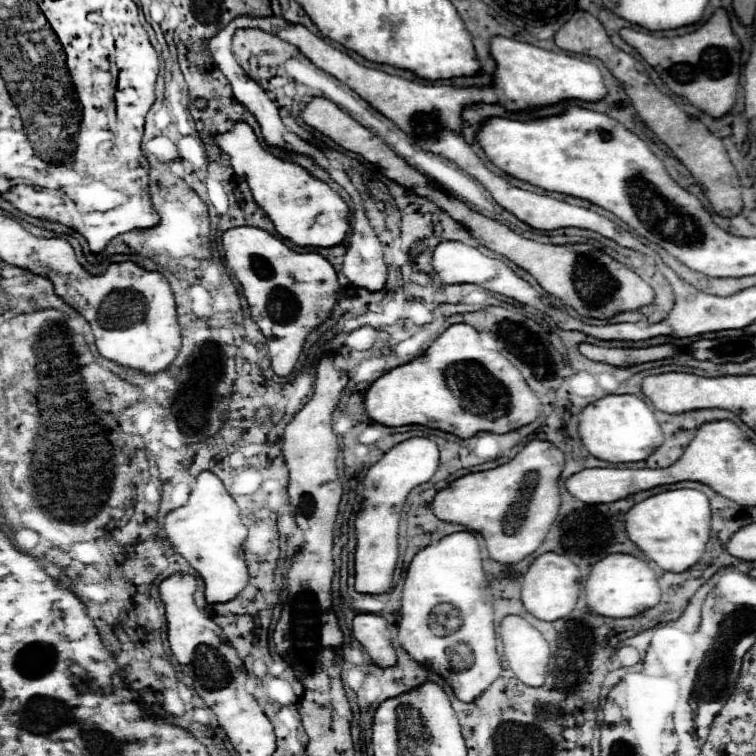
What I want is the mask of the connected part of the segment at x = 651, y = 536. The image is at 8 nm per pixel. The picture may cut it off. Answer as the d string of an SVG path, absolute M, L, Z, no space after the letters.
M666 490L636 504L626 516L628 538L662 570L684 572L694 566L710 538L710 504L700 490Z

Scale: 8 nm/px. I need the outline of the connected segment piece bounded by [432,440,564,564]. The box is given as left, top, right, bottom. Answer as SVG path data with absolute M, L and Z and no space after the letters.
M546 440L528 442L510 462L484 472L466 474L440 490L432 512L444 520L468 526L484 536L490 558L500 564L516 564L530 556L546 538L560 506L560 472L564 454Z

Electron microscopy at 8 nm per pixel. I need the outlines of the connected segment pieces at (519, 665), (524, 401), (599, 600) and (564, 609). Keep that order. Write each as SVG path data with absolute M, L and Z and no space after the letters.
M506 616L500 624L500 640L516 678L528 686L542 686L550 660L544 636L522 616Z
M452 324L432 342L426 354L380 376L368 388L364 404L368 416L378 424L384 426L422 424L428 428L450 432L458 438L472 438L476 432L506 434L510 430L534 422L540 412L540 400L528 388L526 380L520 376L520 370L512 362L508 362L500 352L486 350L480 342L478 330L468 324Z
M608 554L600 562L596 562L586 580L584 594L586 594L588 606L594 612L610 618L638 616L660 602L660 586L654 570L646 560L630 554Z
M546 552L542 556L538 556L528 572L524 574L524 582L522 582L522 602L526 606L526 610L530 614L534 614L540 620L558 620L568 616L578 600L580 594L580 570L576 564L572 564L572 560L568 560L562 554L556 552Z

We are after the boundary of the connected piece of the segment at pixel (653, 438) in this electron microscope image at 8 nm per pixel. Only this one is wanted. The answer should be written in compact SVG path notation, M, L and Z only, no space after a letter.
M610 394L592 404L588 404L580 412L580 438L588 452L600 460L622 464L622 462L638 462L646 460L662 442L664 436L660 432L660 424L652 412L652 408L638 396L632 394Z

